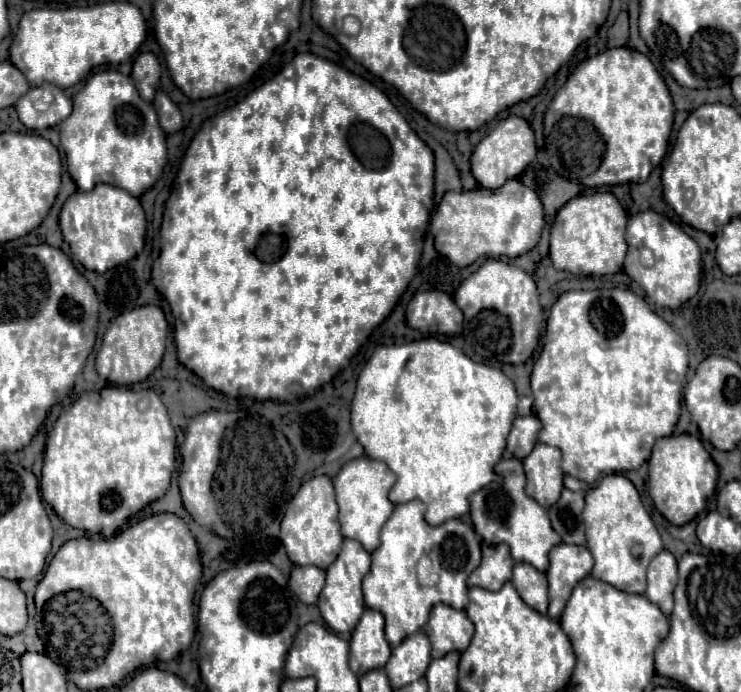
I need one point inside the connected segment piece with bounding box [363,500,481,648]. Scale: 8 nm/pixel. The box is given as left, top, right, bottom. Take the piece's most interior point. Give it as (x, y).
(393, 587)

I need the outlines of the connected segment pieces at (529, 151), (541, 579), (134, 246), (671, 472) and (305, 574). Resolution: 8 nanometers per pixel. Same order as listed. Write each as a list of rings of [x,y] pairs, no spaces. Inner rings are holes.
[[[509,116],[501,120],[495,126],[495,130],[477,144],[471,156],[471,172],[475,180],[479,182],[479,186],[495,190],[503,186],[505,180],[517,178],[535,160],[535,152],[537,148],[535,148],[535,136],[533,136],[531,126],[519,116]]]
[[[515,564],[513,568],[513,586],[517,588],[519,596],[539,614],[547,614],[549,608],[549,594],[547,594],[547,578],[531,564]]]
[[[97,184],[91,192],[75,192],[67,198],[59,214],[63,240],[71,246],[73,256],[93,272],[107,272],[141,254],[145,246],[145,212],[137,198],[121,188]]]
[[[673,434],[659,438],[649,458],[649,480],[647,488],[655,502],[655,508],[675,526],[691,522],[707,504],[707,498],[715,494],[717,466],[711,462],[709,452],[703,448],[699,438],[689,434]],[[705,496],[705,504],[703,504]]]
[[[295,566],[289,584],[303,604],[317,604],[325,584],[325,572],[315,566]]]

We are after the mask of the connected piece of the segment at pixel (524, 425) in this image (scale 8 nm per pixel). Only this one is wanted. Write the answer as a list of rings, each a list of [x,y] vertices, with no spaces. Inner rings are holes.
[[[517,416],[515,424],[511,428],[511,434],[506,440],[507,450],[513,452],[513,456],[519,460],[529,456],[533,446],[537,444],[539,428],[541,428],[541,424],[539,424],[537,416]]]

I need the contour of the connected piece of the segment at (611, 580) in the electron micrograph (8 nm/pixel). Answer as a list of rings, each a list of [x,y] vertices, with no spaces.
[[[621,474],[605,476],[599,486],[585,494],[583,518],[587,528],[587,548],[595,558],[591,574],[619,590],[643,594],[647,588],[647,566],[651,558],[663,550],[663,544],[631,480]]]

